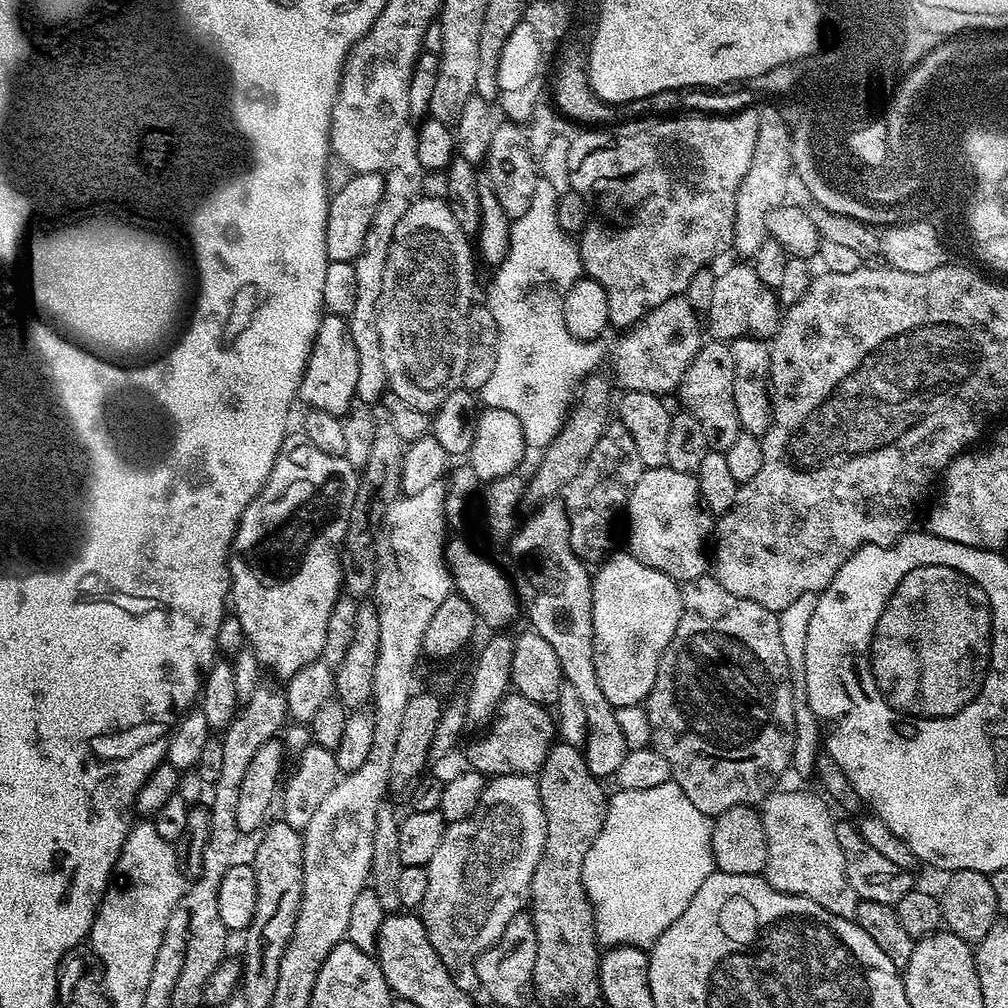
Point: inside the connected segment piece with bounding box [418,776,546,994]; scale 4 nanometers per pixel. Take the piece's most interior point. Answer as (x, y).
(481, 876)

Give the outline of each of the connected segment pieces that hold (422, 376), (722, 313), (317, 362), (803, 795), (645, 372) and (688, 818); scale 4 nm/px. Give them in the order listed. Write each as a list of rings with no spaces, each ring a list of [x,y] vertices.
[[[424,197],[413,199],[410,210],[398,218],[398,226],[394,226],[394,238],[388,247],[386,254],[386,274],[382,274],[382,294],[378,298],[376,307],[376,317],[378,318],[378,338],[382,342],[382,366],[386,366],[386,378],[390,392],[396,395],[401,403],[406,407],[412,407],[414,410],[425,412],[427,414],[435,413],[437,408],[450,398],[459,388],[464,387],[464,375],[466,374],[466,358],[470,354],[468,345],[468,311],[473,306],[476,292],[476,264],[474,259],[474,248],[470,245],[470,237],[458,226],[458,221],[450,210],[447,199],[438,197]]]
[[[747,263],[736,264],[733,268],[728,268],[724,273],[719,273],[716,276],[716,281],[714,282],[714,290],[712,291],[711,297],[706,305],[706,311],[708,311],[708,316],[712,319],[712,332],[710,328],[710,336],[712,340],[722,340],[725,342],[731,342],[742,338],[743,336],[759,336],[761,338],[771,338],[776,335],[776,329],[780,327],[780,318],[782,315],[782,305],[778,299],[777,293],[773,289],[766,286],[766,282],[762,282],[762,278],[758,278],[758,274],[755,269],[749,266]]]
[[[331,314],[321,315],[318,334],[302,374],[299,399],[305,400],[311,410],[322,410],[326,414],[343,418],[353,408],[357,390],[358,349],[354,347],[354,338],[350,338],[347,319]]]
[[[773,791],[763,801],[760,812],[768,843],[764,879],[774,890],[810,898],[810,902],[818,902],[830,914],[855,920],[860,897],[846,878],[846,858],[842,858],[842,846],[838,846],[837,821],[832,820],[829,801],[815,791],[780,791]]]
[[[687,295],[672,296],[662,306],[651,308],[644,313],[644,317],[631,328],[627,329],[616,340],[616,345],[610,348],[610,360],[612,356],[612,372],[615,383],[621,384],[624,392],[645,392],[655,396],[667,397],[667,392],[675,393],[679,389],[686,370],[690,370],[690,362],[698,354],[698,350],[706,343],[706,332],[700,329],[700,316],[697,305]]]
[[[667,780],[662,786],[654,786],[650,790],[616,790],[608,796],[608,812],[604,815],[604,825],[598,834],[598,838],[594,838],[594,842],[590,846],[590,850],[586,854],[586,862],[582,862],[582,886],[586,890],[588,900],[592,904],[592,918],[596,922],[596,939],[601,945],[615,946],[617,944],[625,944],[626,946],[634,946],[635,948],[651,949],[664,931],[674,922],[678,922],[678,918],[682,914],[682,910],[686,910],[686,906],[690,906],[690,898],[694,898],[694,894],[698,894],[698,886],[702,886],[702,882],[706,882],[706,878],[714,871],[714,861],[712,859],[712,820],[706,814],[702,814],[702,810],[698,810],[698,806],[694,806],[694,802],[690,802],[690,798],[686,798],[686,794],[682,794],[682,790],[676,785],[675,780]]]

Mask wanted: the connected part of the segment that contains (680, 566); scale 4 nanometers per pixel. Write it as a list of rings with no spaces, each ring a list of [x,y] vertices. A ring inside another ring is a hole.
[[[670,467],[645,468],[642,478],[634,486],[628,499],[626,520],[628,516],[627,551],[638,562],[654,570],[662,570],[670,579],[683,582],[705,575],[710,568],[710,552],[704,549],[704,543],[710,540],[710,520],[702,507],[700,487],[693,474],[682,474]]]

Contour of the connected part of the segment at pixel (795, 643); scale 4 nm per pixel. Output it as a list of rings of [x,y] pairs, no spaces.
[[[803,592],[794,598],[786,610],[778,614],[778,635],[782,638],[782,651],[786,654],[786,662],[792,679],[792,697],[794,698],[794,750],[792,751],[791,771],[800,776],[811,777],[816,771],[816,759],[822,751],[822,729],[816,719],[814,710],[808,705],[806,694],[806,633],[810,631],[810,617],[814,614],[814,606],[818,606],[818,595],[814,592]]]

